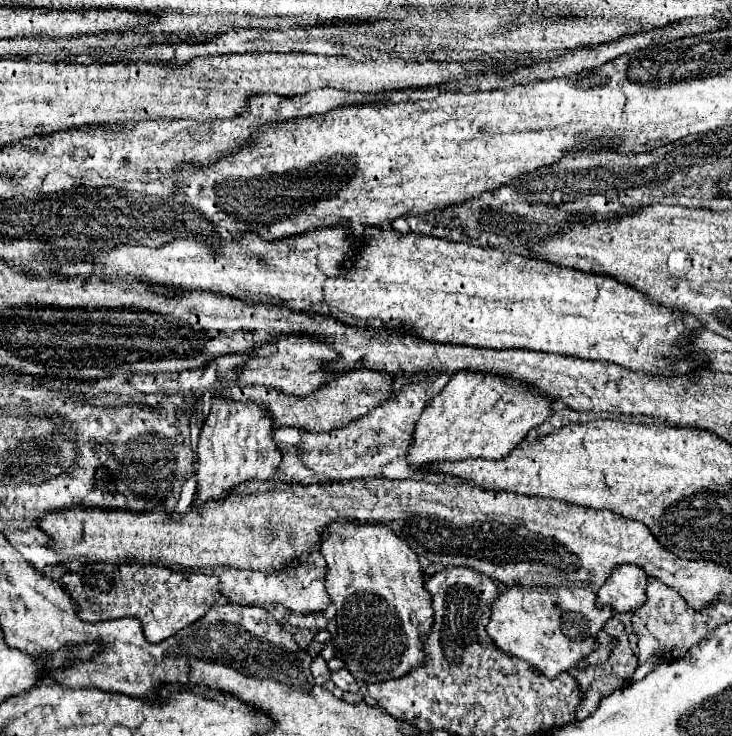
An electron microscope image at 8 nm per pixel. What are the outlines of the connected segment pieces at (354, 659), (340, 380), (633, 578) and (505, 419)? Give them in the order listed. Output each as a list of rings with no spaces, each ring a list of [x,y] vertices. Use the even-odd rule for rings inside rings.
[[[330,523],[322,533],[320,553],[326,559],[326,591],[336,605],[336,641],[340,645],[348,671],[364,683],[378,683],[386,679],[398,679],[406,671],[422,665],[422,631],[430,631],[432,611],[430,595],[422,591],[422,569],[416,553],[400,541],[400,537],[386,525],[362,525],[362,523]]]
[[[358,369],[336,377],[332,383],[326,383],[308,397],[284,395],[272,389],[272,419],[276,429],[282,425],[290,425],[304,431],[332,431],[342,429],[348,423],[364,417],[368,411],[372,411],[374,407],[382,405],[392,397],[394,397],[394,377],[390,377],[384,371]]]
[[[618,565],[606,583],[598,589],[596,603],[600,607],[608,605],[616,611],[634,611],[642,605],[646,591],[646,573],[638,565]]]
[[[458,371],[448,385],[422,411],[414,443],[408,451],[408,461],[414,471],[428,475],[422,465],[432,461],[462,461],[462,459],[504,459],[530,429],[540,427],[552,417],[552,399],[542,391],[534,391],[518,379],[490,375],[482,371]]]

